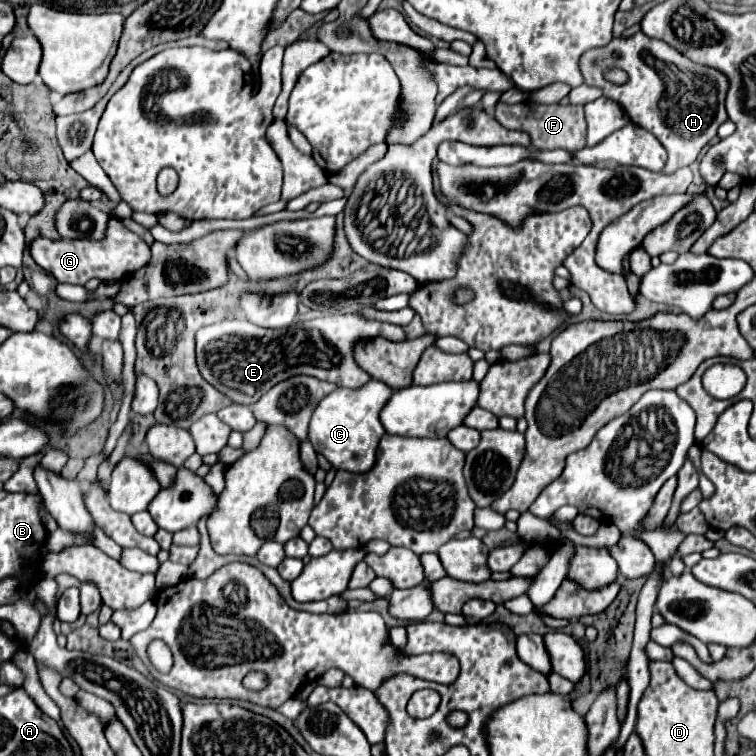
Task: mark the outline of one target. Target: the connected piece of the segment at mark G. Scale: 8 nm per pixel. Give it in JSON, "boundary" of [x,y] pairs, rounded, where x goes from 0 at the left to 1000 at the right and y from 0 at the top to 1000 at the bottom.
{"boundary":[[[147,286],[147,291],[142,294],[139,312],[134,317],[46,315],[41,320],[41,339],[49,347],[49,352],[57,354],[62,362],[67,362],[75,373],[91,373],[91,376],[107,376],[110,378],[120,368],[128,368],[134,373],[165,370],[171,362],[176,362],[184,354],[197,349],[200,328],[187,312],[168,304],[157,288]]]}

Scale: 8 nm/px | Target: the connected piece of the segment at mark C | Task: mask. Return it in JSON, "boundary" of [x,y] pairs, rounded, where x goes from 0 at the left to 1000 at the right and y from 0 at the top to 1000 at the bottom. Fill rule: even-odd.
{"boundary":[[[491,503],[478,513],[446,513],[433,521],[417,540],[409,561],[406,582],[414,587],[417,598],[430,603],[440,619],[459,624],[485,624],[496,614],[499,587],[509,574],[501,545],[512,534],[517,513],[507,505]]]}

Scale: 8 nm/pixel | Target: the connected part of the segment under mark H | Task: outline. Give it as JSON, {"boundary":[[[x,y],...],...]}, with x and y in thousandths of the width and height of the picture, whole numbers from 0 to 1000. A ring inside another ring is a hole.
{"boundary":[[[851,42],[827,53],[811,50],[803,61],[774,69],[769,77],[769,95],[774,98],[774,111],[795,116],[803,130],[827,143],[837,164],[869,180],[882,198],[877,230],[888,230],[919,214],[930,193],[938,190],[948,169],[964,156],[959,146],[959,127],[964,119],[962,101],[946,90],[911,79],[882,56],[858,50]],[[803,90],[824,90],[832,98],[832,108],[824,114],[803,108],[798,103]]]}

